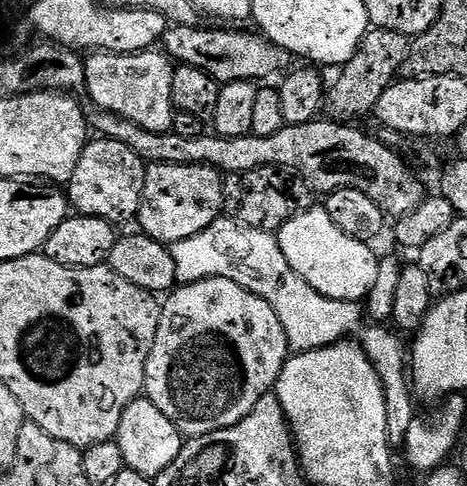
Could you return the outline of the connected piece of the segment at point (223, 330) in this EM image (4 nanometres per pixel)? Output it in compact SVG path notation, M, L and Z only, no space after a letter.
M222 276L181 284L168 293L167 299L169 301L161 304L159 330L147 358L144 395L167 414L185 438L211 434L243 422L243 418L255 410L255 402L274 391L285 361L291 355L279 314L275 314L266 300Z

